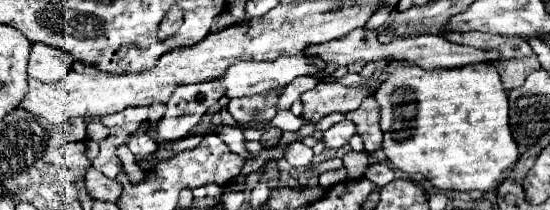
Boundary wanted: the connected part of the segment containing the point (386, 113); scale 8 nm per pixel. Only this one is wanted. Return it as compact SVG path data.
M415 64L397 66L375 92L381 112L383 152L391 164L407 174L421 172L429 178L435 188L441 190L481 190L489 192L499 184L505 172L519 158L517 144L509 130L509 104L507 92L503 90L499 72L493 64L473 64L461 68L437 68L425 70Z

